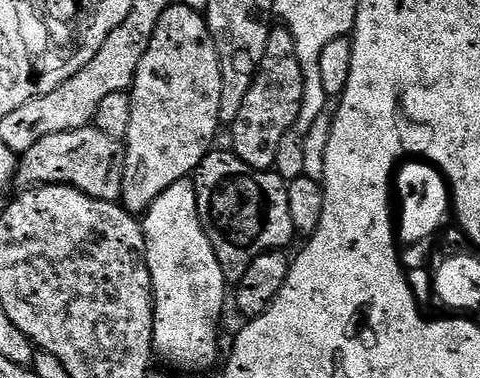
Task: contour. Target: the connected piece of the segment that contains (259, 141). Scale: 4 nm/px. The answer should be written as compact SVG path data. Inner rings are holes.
M272 26L269 45L265 45L265 57L245 97L245 105L241 107L241 113L237 115L234 123L230 124L230 150L253 169L272 170L277 161L277 145L281 145L281 137L296 130L298 115L303 111L304 97L305 81L301 61L297 57L297 45L286 27Z

